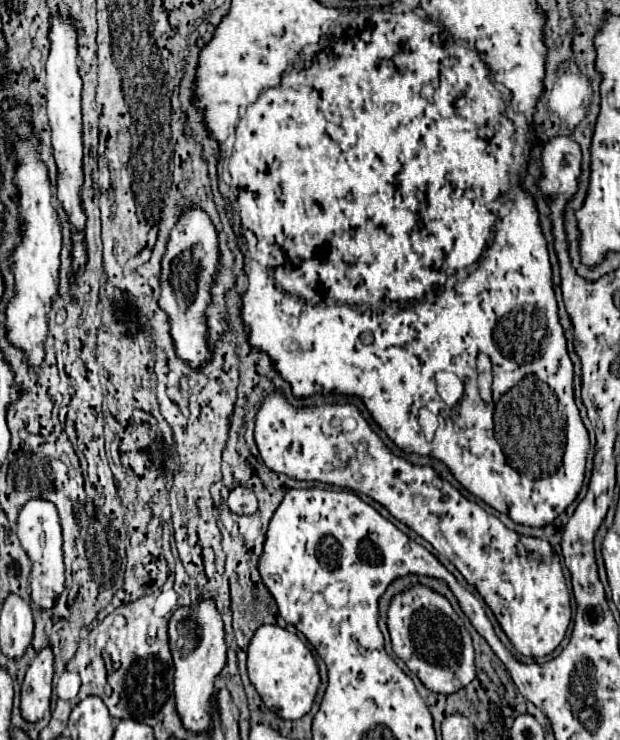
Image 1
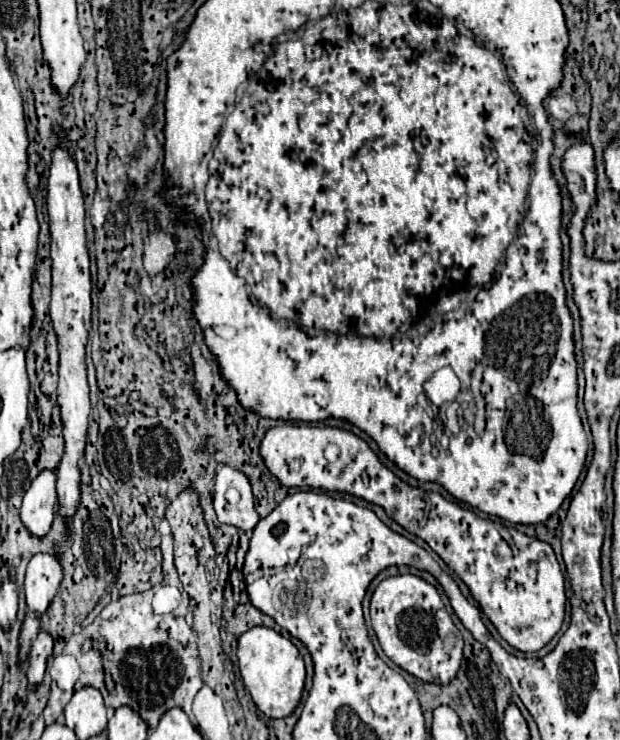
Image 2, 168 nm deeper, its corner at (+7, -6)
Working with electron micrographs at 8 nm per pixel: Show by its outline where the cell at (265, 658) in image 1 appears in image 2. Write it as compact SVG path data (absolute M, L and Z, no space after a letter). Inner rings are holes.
M255 626L245 634L241 634L237 646L237 658L243 684L249 690L255 706L269 718L291 716L297 704L301 702L305 684L305 664L293 642L267 626Z

